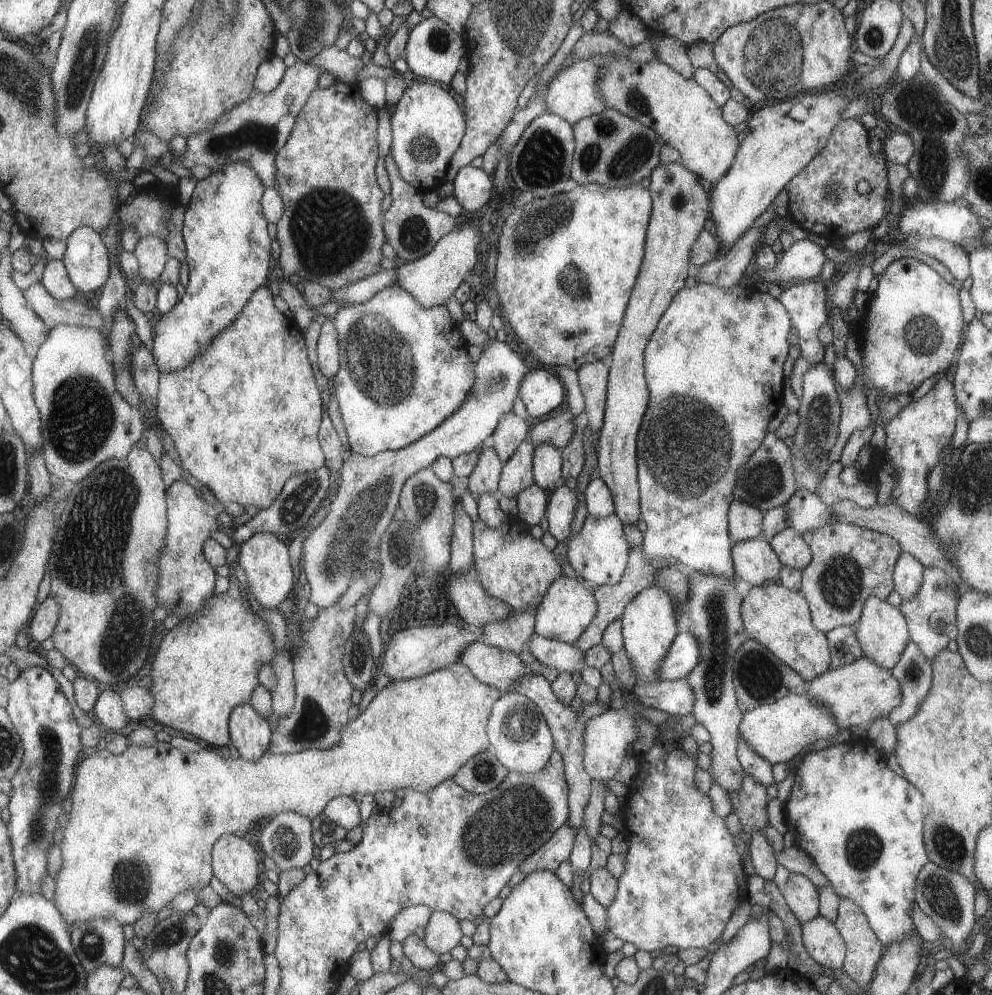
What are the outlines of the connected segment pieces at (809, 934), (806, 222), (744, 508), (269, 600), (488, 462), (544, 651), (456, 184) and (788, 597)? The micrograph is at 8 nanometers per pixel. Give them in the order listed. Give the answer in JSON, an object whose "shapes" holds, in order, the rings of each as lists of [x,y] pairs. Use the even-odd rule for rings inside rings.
{"shapes":[[[[818,915],[800,928],[803,947],[813,961],[829,971],[841,969],[847,944],[835,924]]],[[[848,118],[840,120],[836,129],[832,131],[827,145],[784,187],[788,195],[789,219],[799,225],[807,234],[820,236],[825,240],[841,240],[841,236],[851,235],[851,232],[871,230],[883,218],[883,194],[887,192],[887,172],[885,162],[879,155],[881,152],[871,154],[867,144],[867,132],[857,120]],[[859,180],[869,183],[870,190],[867,194],[857,194],[855,184]]],[[[733,500],[728,507],[728,535],[733,544],[743,540],[760,538],[763,513],[755,506],[741,500]]],[[[259,532],[249,538],[240,547],[238,561],[248,578],[251,594],[261,608],[266,610],[279,609],[279,606],[285,604],[285,600],[296,592],[295,570],[291,566],[289,546],[277,534]]],[[[481,447],[476,452],[471,474],[465,479],[465,486],[475,499],[483,492],[495,493],[501,468],[502,463],[493,448]]],[[[536,635],[529,638],[529,652],[543,666],[554,668],[559,673],[572,674],[585,666],[584,653],[573,644],[558,642]]],[[[463,166],[451,182],[451,193],[464,214],[477,212],[491,198],[491,176],[480,168]]],[[[778,580],[753,586],[740,603],[740,616],[748,639],[759,642],[783,664],[797,672],[804,682],[829,669],[832,656],[828,638],[813,626],[808,604],[799,592],[784,588]]]]}

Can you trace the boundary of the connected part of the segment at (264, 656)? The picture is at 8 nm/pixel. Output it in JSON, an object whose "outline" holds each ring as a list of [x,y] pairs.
{"outline":[[[230,578],[230,587],[224,593],[215,594],[208,601],[204,609],[197,614],[197,618],[182,620],[173,628],[157,655],[151,659],[151,684],[149,692],[155,696],[155,708],[151,712],[152,718],[163,725],[181,730],[195,738],[202,739],[208,747],[225,746],[232,748],[230,722],[233,710],[241,704],[250,704],[253,692],[259,684],[259,670],[265,664],[271,664],[277,656],[275,638],[269,632],[269,626],[261,616],[249,610],[250,606],[243,600],[243,592],[239,580]]]}

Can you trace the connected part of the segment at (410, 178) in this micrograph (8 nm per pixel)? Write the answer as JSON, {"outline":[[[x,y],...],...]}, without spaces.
{"outline":[[[421,80],[403,90],[394,104],[391,123],[390,152],[397,174],[420,194],[441,190],[447,186],[447,171],[451,159],[463,141],[467,128],[459,104],[441,88],[439,83]]]}

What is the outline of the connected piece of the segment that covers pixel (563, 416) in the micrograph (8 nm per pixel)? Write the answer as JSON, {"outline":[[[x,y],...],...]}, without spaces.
{"outline":[[[563,410],[555,418],[549,418],[545,422],[537,422],[527,432],[526,437],[533,444],[533,448],[537,448],[545,442],[553,448],[561,449],[568,445],[569,440],[573,437],[573,430],[571,414],[567,410]]]}

